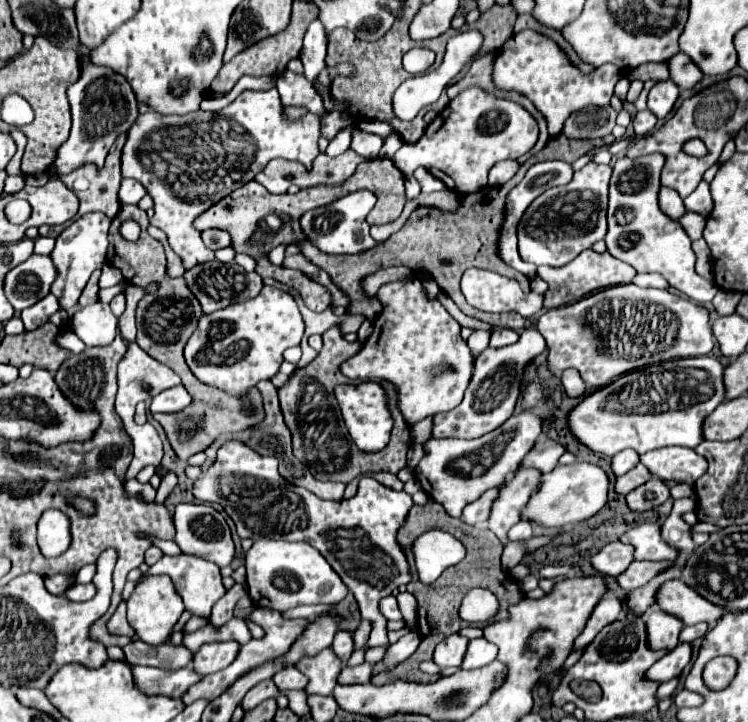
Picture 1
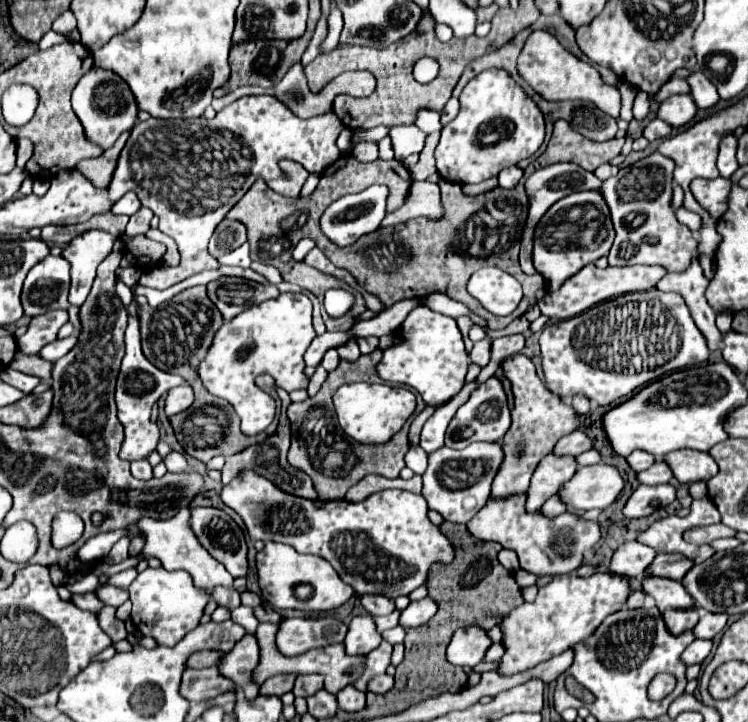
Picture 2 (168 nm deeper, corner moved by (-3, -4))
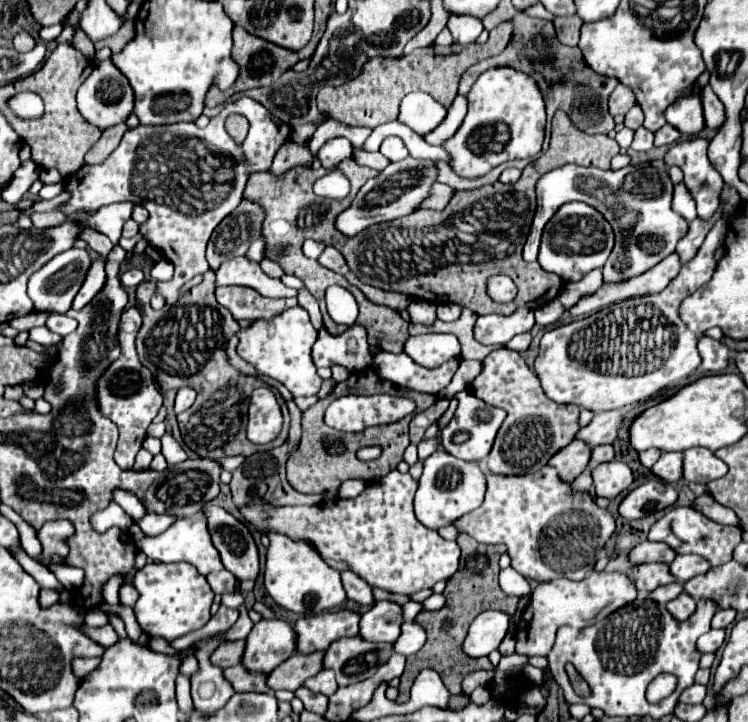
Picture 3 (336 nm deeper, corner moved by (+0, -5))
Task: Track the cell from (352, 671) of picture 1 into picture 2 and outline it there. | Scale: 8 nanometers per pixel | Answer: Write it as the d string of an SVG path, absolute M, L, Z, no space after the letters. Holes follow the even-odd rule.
M387 673L375 675L375 677L367 683L367 691L373 691L373 693L387 693L391 687L393 687L393 677L387 675Z

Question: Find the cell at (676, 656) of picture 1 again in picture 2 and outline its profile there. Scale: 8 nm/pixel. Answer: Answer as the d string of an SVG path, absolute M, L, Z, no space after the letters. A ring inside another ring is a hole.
M695 639L685 651L683 651L683 663L689 665L695 665L695 663L703 663L705 657L709 655L711 651L711 641L705 641L705 639Z

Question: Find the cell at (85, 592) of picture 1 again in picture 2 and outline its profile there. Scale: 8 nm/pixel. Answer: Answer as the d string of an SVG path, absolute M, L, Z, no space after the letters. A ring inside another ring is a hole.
M103 585L103 587L97 587L95 591L97 599L101 599L101 603L105 605L113 605L113 607L119 607L123 601L127 601L127 591L125 589L119 589L119 587L113 587L113 585Z

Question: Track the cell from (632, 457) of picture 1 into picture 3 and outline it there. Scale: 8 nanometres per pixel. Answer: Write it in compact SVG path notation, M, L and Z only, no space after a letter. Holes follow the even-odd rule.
M648 448L648 450L640 452L640 462L642 462L642 466L644 466L644 468L652 468L652 466L658 462L660 454L662 454L662 452L660 452L658 448Z

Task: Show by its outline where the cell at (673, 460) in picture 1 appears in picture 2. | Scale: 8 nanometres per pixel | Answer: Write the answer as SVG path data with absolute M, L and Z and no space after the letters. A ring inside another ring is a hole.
M679 449L671 451L663 457L667 465L671 465L673 477L685 477L683 481L677 479L679 483L695 483L695 481L707 481L717 473L717 463L711 459L709 453L703 451L693 451L693 449Z

